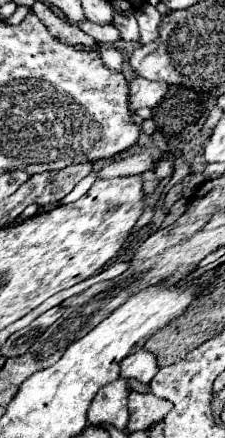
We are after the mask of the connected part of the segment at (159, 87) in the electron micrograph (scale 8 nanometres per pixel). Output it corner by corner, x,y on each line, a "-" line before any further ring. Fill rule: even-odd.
136,77
130,83
130,103
128,109
136,111
138,107
154,107
168,91
168,83
164,81
146,81

